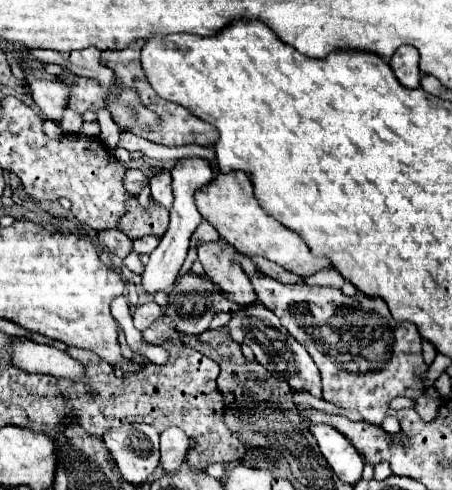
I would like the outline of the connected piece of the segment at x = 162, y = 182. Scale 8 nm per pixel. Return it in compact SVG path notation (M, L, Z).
M157 169L151 177L151 197L155 199L155 203L163 205L165 209L171 209L173 205L173 191L171 191L171 173L169 169Z

